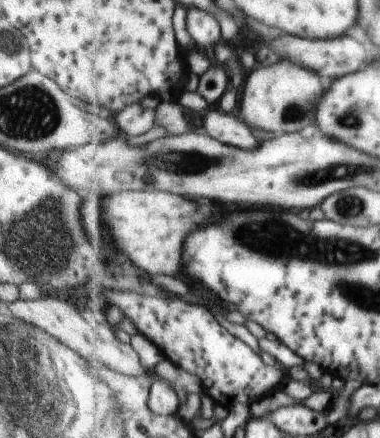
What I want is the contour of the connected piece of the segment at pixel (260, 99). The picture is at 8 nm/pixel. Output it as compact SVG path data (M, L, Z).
M288 58L276 64L266 64L254 70L246 80L246 94L242 98L242 116L250 126L264 128L274 136L295 133L316 123L315 103L323 99L330 82L315 71L290 62Z

